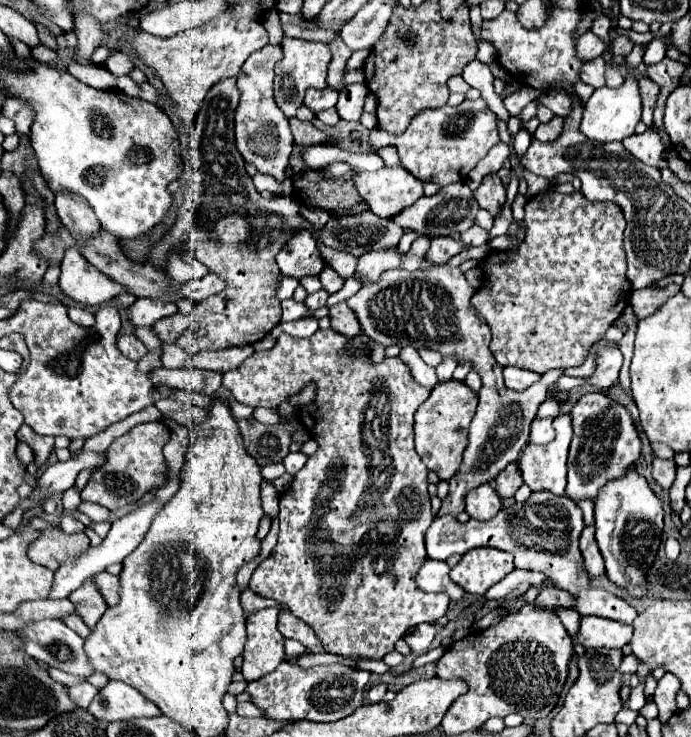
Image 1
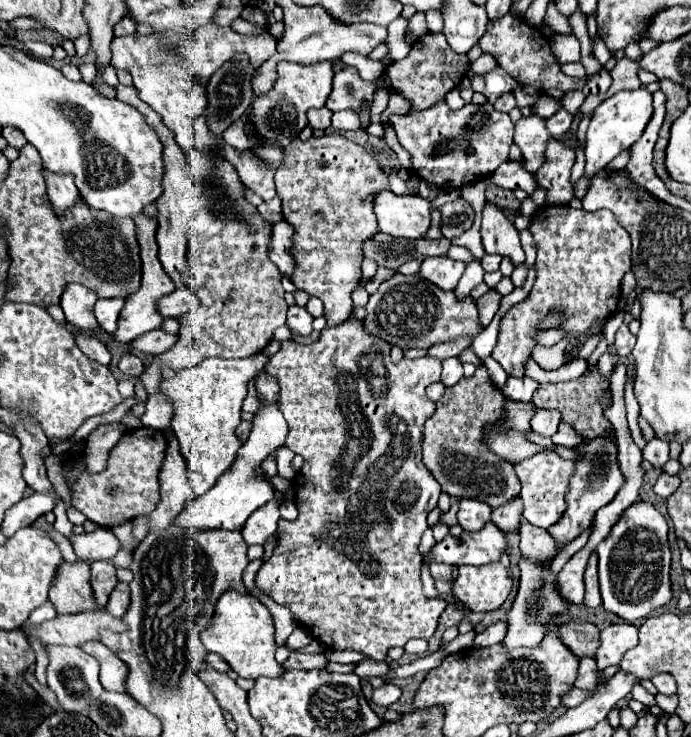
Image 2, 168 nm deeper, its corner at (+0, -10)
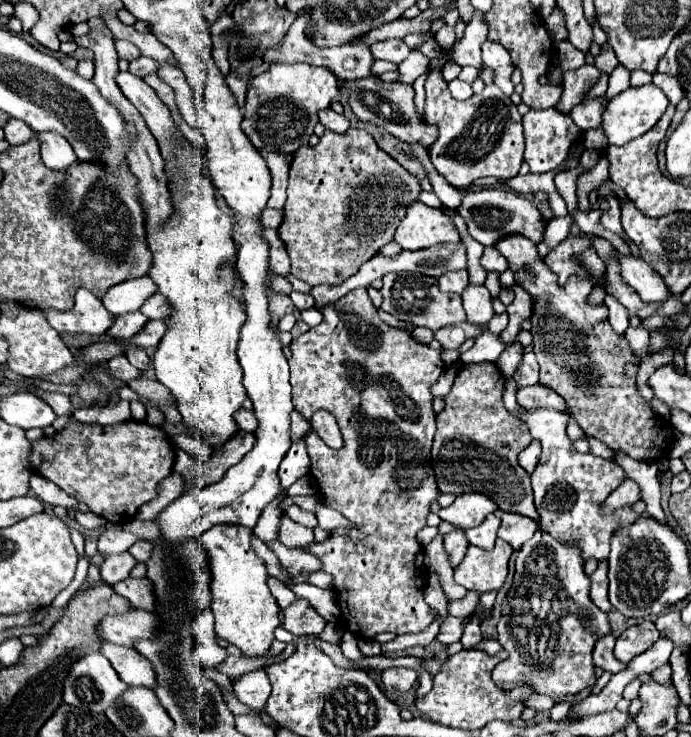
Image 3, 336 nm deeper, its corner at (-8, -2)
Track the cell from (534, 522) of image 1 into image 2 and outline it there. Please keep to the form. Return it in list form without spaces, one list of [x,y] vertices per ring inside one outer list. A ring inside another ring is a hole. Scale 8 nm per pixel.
[[[488,522],[478,532],[462,532],[462,536],[446,536],[432,550],[432,560],[440,560],[446,564],[470,564],[482,566],[492,560],[498,560],[502,552],[506,552],[508,538],[500,532],[492,522]]]

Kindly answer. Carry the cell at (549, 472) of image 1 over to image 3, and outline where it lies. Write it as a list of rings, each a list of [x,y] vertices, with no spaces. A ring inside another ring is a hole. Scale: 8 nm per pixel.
[[[537,408],[526,410],[522,415],[511,414],[528,426],[533,439],[542,442],[540,460],[530,475],[534,504],[540,514],[540,528],[548,530],[554,538],[562,542],[576,540],[582,548],[584,560],[606,560],[610,554],[610,536],[620,526],[628,526],[638,518],[638,514],[634,514],[630,506],[620,508],[612,516],[600,514],[600,504],[624,480],[624,470],[610,460],[590,453],[576,452],[566,431],[568,418],[556,410]],[[586,542],[596,544],[596,548],[588,548]]]

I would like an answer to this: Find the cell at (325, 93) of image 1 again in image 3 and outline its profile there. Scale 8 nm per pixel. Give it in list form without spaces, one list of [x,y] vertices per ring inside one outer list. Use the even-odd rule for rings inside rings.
[[[324,108],[320,110],[320,122],[328,128],[328,130],[334,130],[334,132],[346,132],[350,128],[350,122],[342,116],[342,114],[336,114],[332,108]]]

